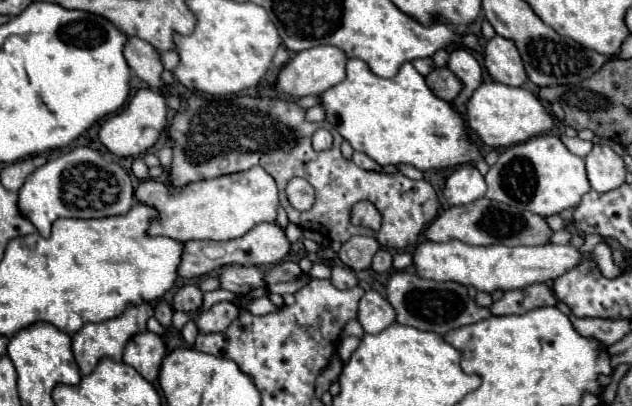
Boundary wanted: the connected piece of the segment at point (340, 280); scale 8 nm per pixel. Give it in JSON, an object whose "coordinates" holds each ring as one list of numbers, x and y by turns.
{"coordinates":[[333,267,333,275,331,275,331,283,345,291,345,289,351,289,357,285,357,277,355,273,349,269,349,267]]}

